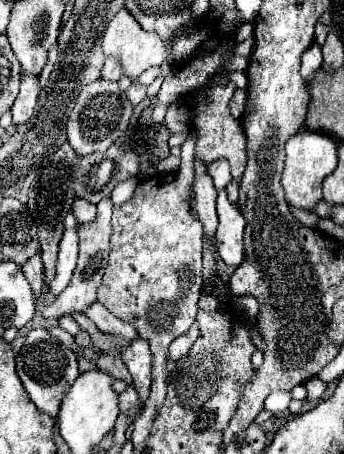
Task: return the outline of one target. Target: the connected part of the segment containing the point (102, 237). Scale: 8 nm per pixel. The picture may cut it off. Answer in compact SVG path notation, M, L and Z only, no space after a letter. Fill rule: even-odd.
M105 197L105 199L99 201L96 207L97 219L93 223L79 225L79 261L77 261L77 267L73 271L73 277L71 277L69 285L53 299L53 303L43 309L45 319L59 319L59 317L65 317L65 315L71 317L73 313L85 315L89 305L95 303L95 299L97 299L97 289L101 285L101 277L103 277L105 263L107 263L110 253L113 203L111 203L109 197Z

